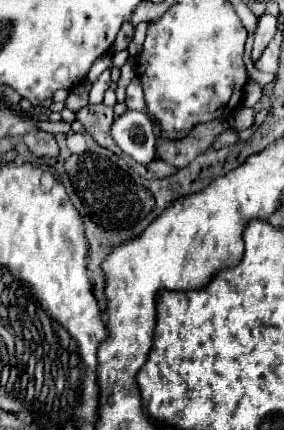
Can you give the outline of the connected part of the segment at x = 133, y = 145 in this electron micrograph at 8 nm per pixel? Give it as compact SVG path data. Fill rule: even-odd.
M126 111L112 123L112 139L138 163L146 165L156 157L154 125L142 111Z

